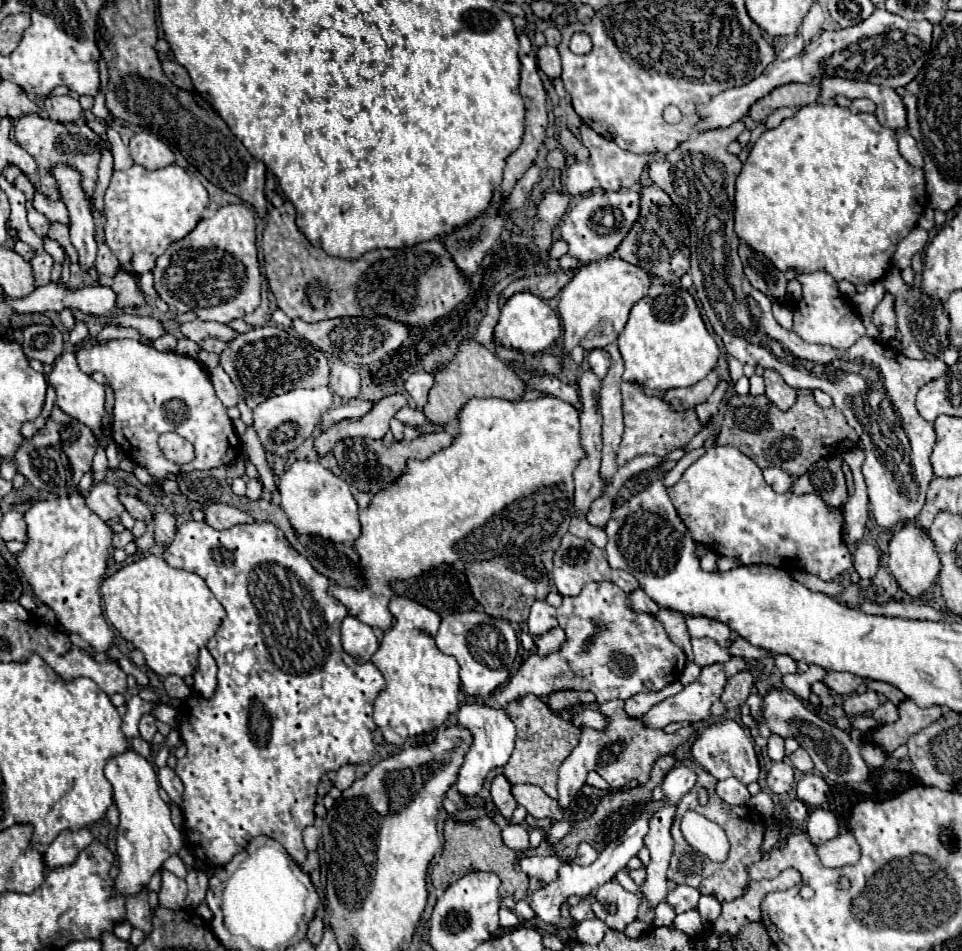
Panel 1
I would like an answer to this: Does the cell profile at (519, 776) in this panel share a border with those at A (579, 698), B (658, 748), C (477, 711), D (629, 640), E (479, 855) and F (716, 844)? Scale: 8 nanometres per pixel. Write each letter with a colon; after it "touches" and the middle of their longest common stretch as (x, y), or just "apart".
A: touches (549, 707)
B: touches (563, 761)
C: touches (514, 742)
D: touches (523, 696)
E: apart
F: apart

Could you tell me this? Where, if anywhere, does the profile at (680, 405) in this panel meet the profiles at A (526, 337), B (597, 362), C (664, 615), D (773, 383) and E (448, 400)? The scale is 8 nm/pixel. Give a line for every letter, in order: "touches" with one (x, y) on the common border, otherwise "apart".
A: apart
B: apart
C: apart
D: apart
E: apart

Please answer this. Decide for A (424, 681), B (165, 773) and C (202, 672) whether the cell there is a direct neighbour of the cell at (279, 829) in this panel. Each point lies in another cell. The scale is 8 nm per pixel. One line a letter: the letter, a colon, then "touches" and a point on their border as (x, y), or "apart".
A: touches (379, 693)
B: touches (182, 785)
C: touches (216, 677)

